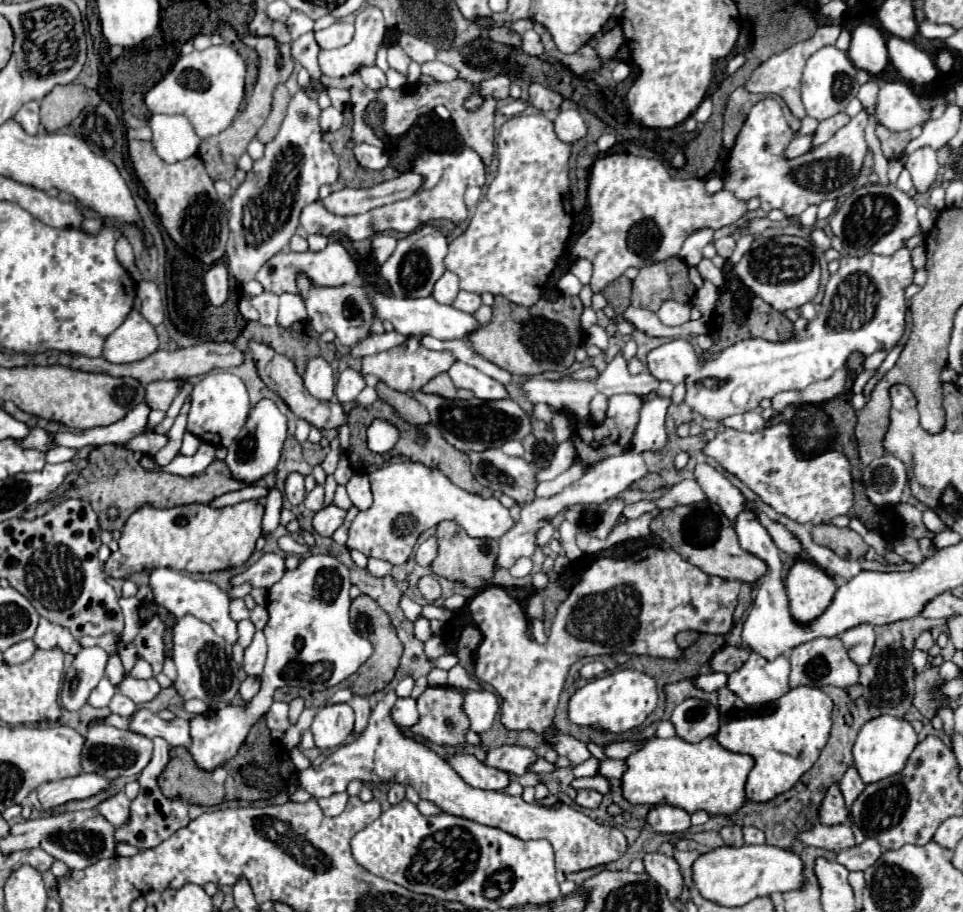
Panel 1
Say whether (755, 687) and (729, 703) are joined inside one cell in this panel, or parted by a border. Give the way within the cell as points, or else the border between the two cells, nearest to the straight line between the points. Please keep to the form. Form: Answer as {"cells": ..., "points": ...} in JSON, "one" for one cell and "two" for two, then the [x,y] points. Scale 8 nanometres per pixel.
{"cells":"two","points":[[727,686],[744,703],[753,706],[775,701],[782,697],[782,695],[785,695],[791,688]]}

